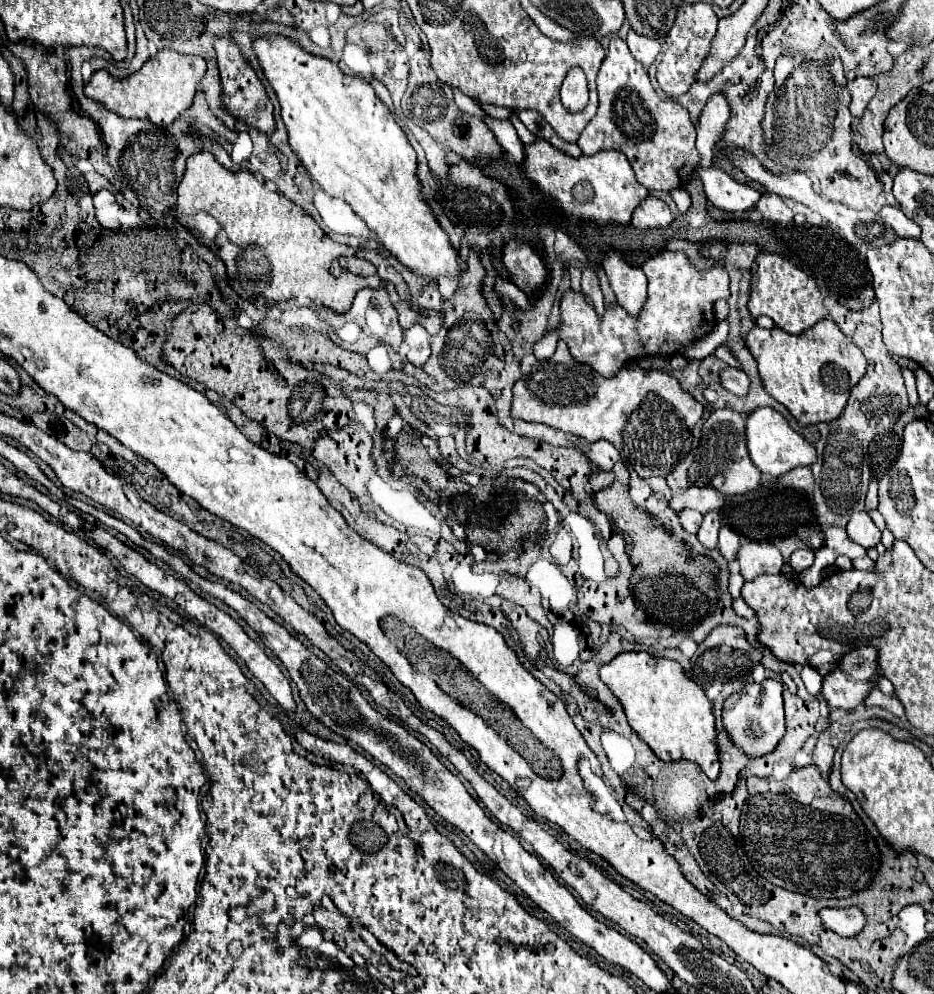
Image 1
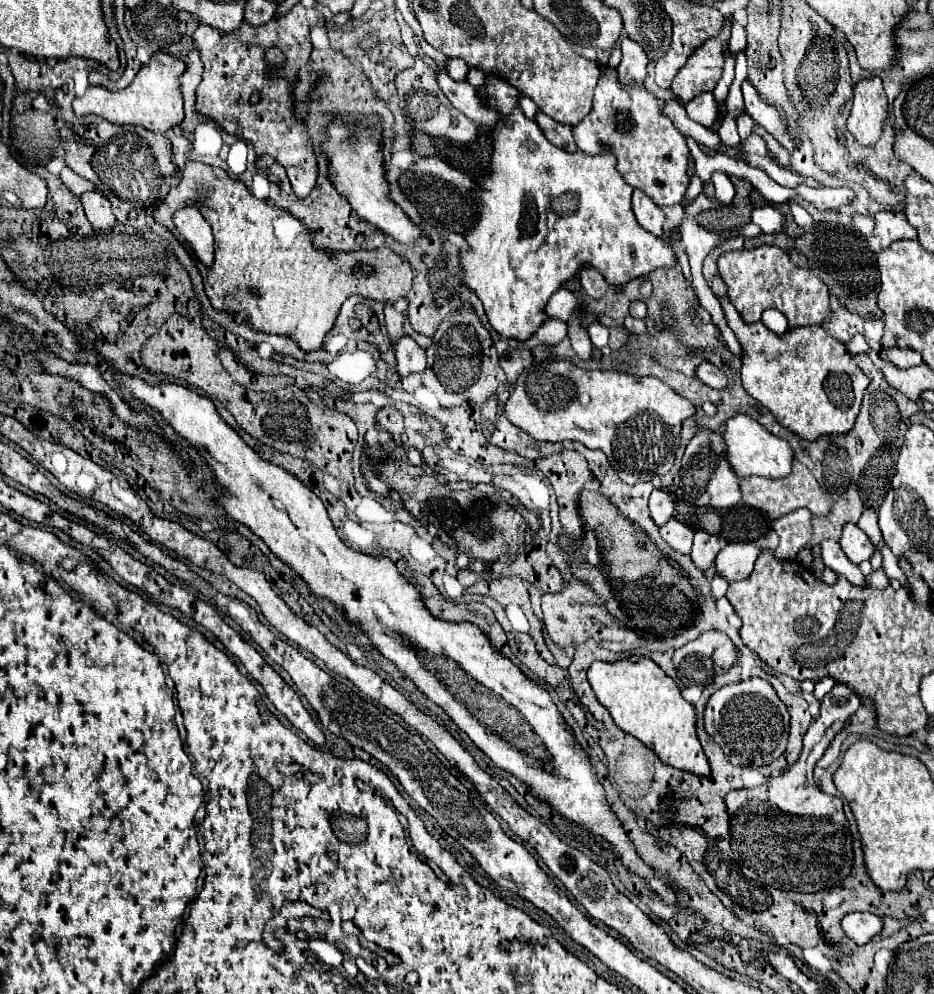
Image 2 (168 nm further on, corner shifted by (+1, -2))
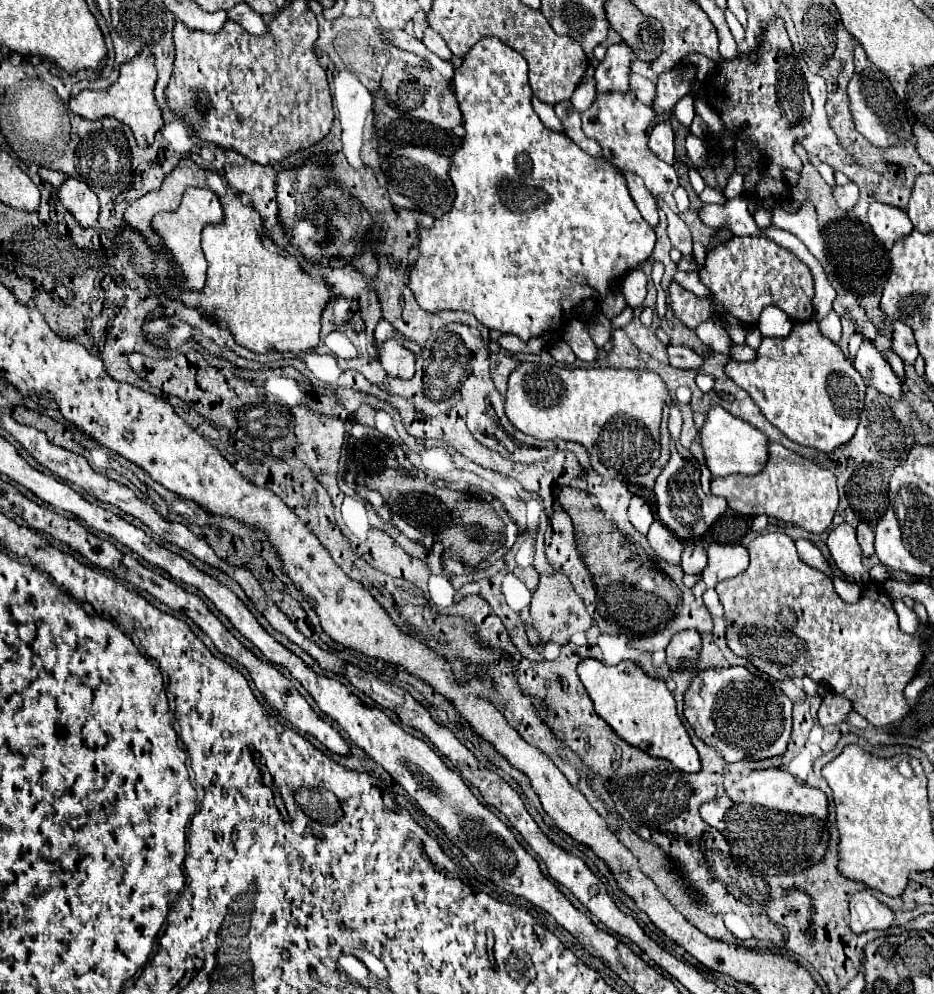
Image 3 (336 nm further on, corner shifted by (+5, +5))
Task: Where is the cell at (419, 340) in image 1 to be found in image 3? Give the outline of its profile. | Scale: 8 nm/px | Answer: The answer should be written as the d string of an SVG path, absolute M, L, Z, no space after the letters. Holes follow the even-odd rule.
M390 338L384 342L384 346L378 350L380 362L388 376L396 378L412 378L416 370L416 356L396 338Z

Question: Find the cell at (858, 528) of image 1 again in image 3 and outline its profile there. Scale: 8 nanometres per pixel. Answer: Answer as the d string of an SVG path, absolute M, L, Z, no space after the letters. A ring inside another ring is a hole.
M844 522L832 528L826 544L830 548L830 554L836 566L864 588L870 582L870 576L868 576L866 566L862 564L862 550L856 540L856 530Z

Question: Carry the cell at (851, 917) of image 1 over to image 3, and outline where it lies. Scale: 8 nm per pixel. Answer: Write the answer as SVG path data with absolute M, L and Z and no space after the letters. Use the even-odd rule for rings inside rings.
M862 890L850 900L850 928L854 934L868 930L886 930L894 924L894 912L878 902L868 890Z

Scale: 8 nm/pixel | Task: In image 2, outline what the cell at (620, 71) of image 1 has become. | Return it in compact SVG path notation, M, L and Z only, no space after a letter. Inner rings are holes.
M606 67L606 73L600 77L594 93L594 107L592 111L574 127L574 141L578 149L590 155L598 153L612 153L618 161L618 173L624 177L624 181L632 187L642 189L656 205L676 205L686 193L686 187L690 183L690 177L686 173L688 167L688 147L686 139L672 121L666 117L660 117L660 109L656 105L656 97L642 89L642 85L630 85L630 89L622 89L620 81L616 81L616 69Z

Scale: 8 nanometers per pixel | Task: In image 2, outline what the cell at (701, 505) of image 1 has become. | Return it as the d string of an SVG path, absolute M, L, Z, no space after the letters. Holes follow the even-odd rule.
M654 489L650 495L650 517L660 527L674 515L674 495L662 489Z

